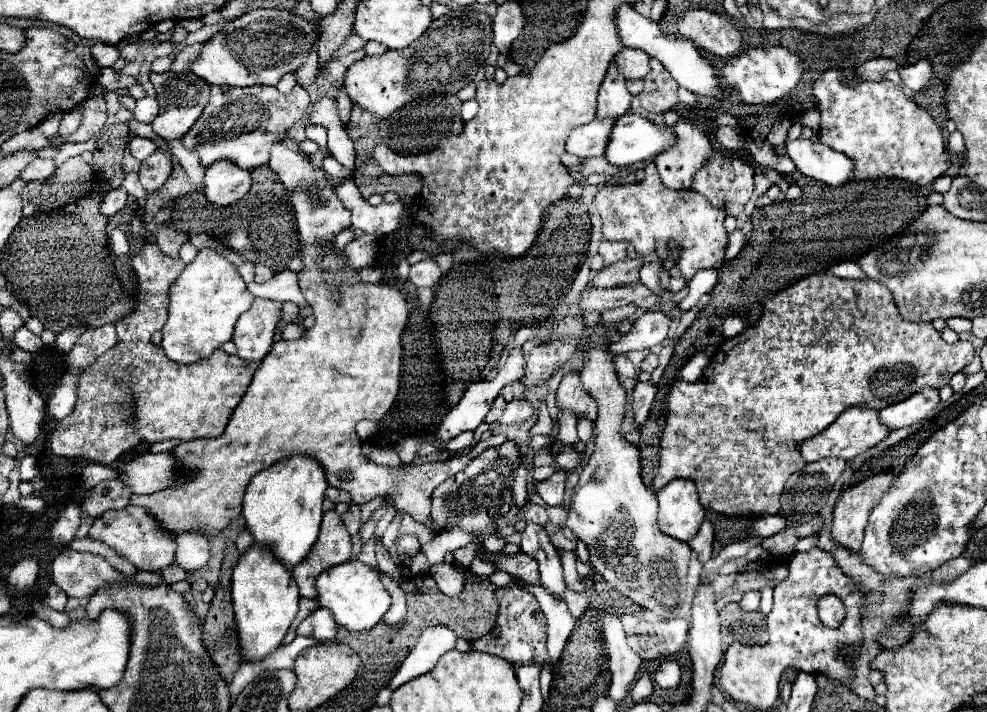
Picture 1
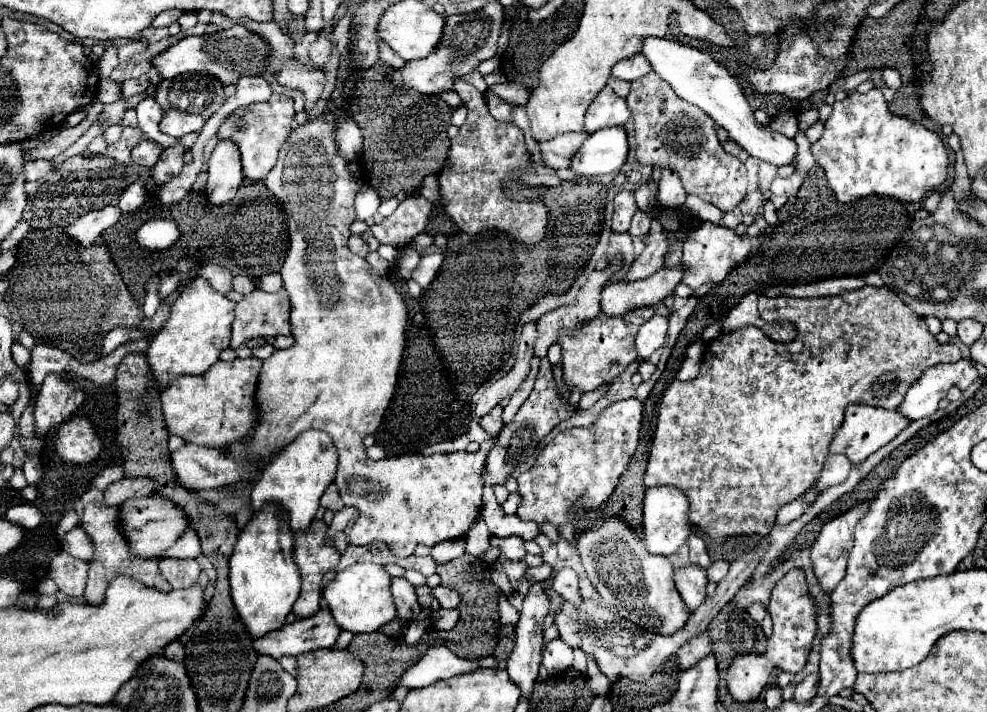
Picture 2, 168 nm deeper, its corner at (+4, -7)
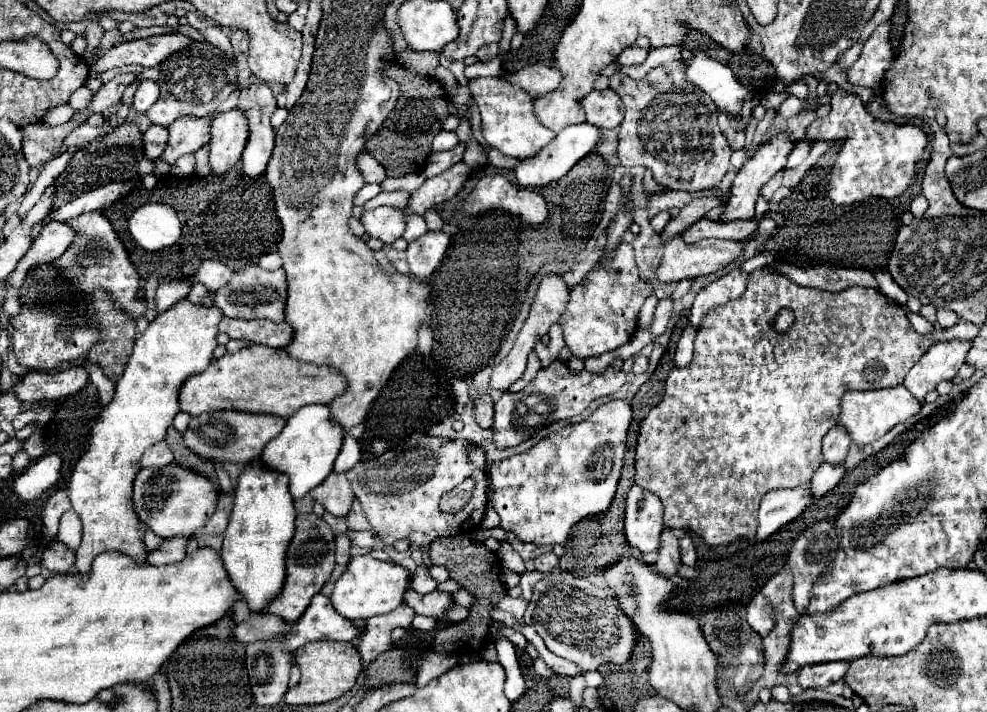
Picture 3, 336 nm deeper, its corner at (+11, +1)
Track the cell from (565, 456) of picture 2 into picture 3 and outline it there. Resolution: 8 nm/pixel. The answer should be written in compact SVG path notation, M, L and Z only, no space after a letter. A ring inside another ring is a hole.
M616 399L600 405L588 419L566 425L564 429L546 435L530 451L510 457L498 465L490 465L490 475L494 479L494 499L490 505L502 519L500 527L514 533L522 541L532 541L536 545L554 545L566 543L572 525L576 525L580 519L606 511L620 479L630 419L630 403L624 399Z

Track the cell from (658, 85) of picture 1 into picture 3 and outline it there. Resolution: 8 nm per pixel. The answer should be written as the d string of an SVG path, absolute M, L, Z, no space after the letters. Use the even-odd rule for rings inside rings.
M670 61L660 67L654 67L646 73L646 77L638 81L618 71L610 77L610 89L614 89L626 105L626 115L620 123L618 133L618 159L622 165L642 165L652 171L654 179L660 185L678 191L706 193L720 185L720 181L728 173L732 151L718 129L716 105L712 103L712 99L708 99L708 95L704 95L700 89L696 89L684 79L680 61Z

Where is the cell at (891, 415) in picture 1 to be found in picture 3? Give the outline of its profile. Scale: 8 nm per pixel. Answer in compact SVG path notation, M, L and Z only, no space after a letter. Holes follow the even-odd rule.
M948 341L932 345L908 371L902 385L918 401L924 401L924 397L934 391L938 383L952 381L958 375L970 347L970 341Z

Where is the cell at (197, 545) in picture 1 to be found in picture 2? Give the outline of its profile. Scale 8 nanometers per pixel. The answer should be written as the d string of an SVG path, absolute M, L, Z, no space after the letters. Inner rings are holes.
M187 529L183 533L183 537L179 537L179 541L173 547L169 547L167 551L161 553L161 557L163 559L167 559L167 557L173 557L173 559L195 559L199 553L201 553L199 537L195 535L193 529Z

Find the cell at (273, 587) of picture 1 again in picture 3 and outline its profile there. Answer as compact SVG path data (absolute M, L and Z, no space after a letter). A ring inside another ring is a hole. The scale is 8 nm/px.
M258 463L248 465L238 479L232 517L222 543L222 563L234 589L242 595L242 601L246 601L252 611L266 609L268 603L276 599L284 589L284 573L286 573L284 559L286 559L288 543L292 541L294 535L294 519L296 519L296 511L294 511L294 501L288 493L288 477L276 471L268 471Z

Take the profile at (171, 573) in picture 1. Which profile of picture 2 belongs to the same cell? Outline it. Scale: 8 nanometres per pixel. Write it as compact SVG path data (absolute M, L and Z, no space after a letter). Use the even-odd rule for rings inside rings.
M161 559L161 573L173 589L185 589L197 583L199 565L195 559Z

